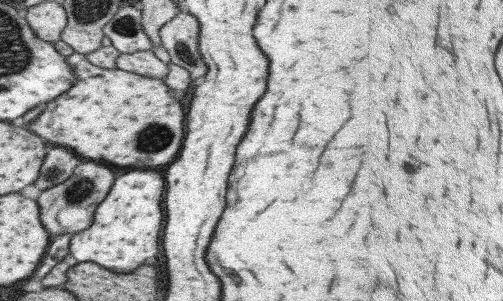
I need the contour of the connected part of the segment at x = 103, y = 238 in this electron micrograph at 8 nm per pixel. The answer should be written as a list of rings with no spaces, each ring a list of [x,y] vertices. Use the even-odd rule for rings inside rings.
[[[129,171],[115,179],[109,195],[99,203],[95,219],[87,231],[71,237],[69,253],[77,261],[93,261],[109,271],[131,273],[145,259],[159,253],[163,231],[163,191],[165,181],[155,171]]]

